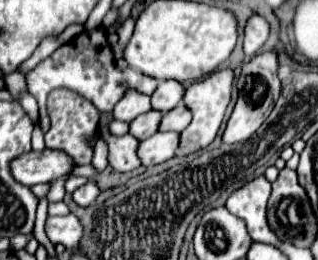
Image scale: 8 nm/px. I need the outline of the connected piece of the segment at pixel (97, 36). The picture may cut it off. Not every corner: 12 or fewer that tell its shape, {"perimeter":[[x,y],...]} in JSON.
{"perimeter":[[103,27],[83,31],[27,73],[49,131],[47,95],[67,87],[111,113],[121,93],[157,81],[115,67]]}

